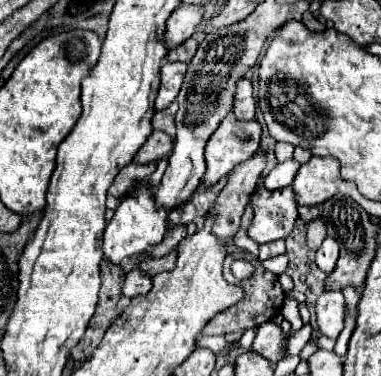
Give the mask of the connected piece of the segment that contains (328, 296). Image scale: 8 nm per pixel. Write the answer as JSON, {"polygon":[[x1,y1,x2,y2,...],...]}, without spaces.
{"polygon":[[324,292,316,302,316,322,324,336,338,338,344,328,344,296,342,292]]}

